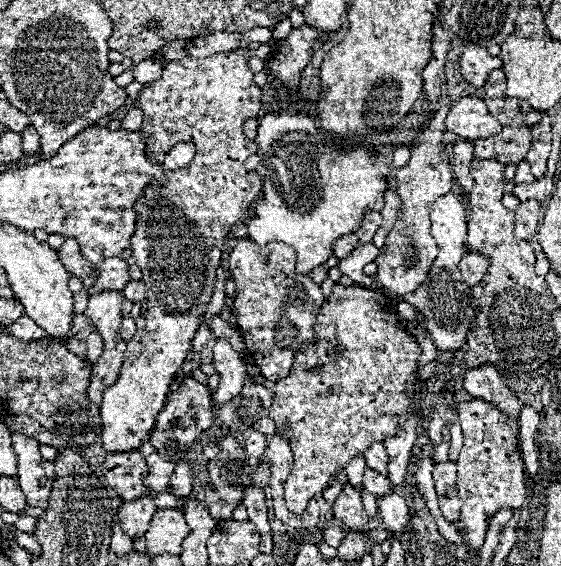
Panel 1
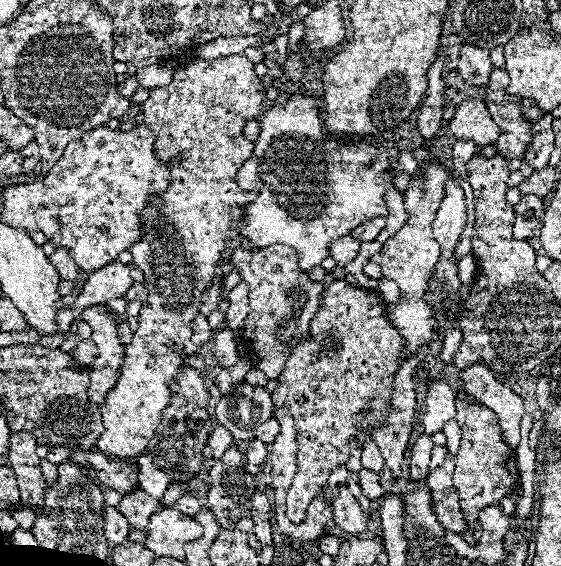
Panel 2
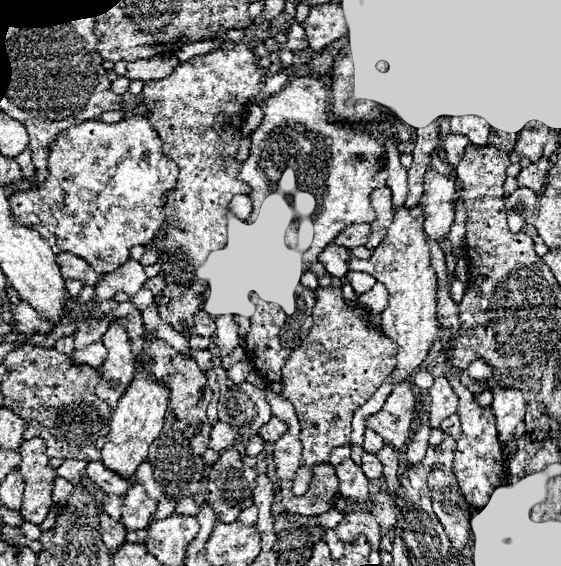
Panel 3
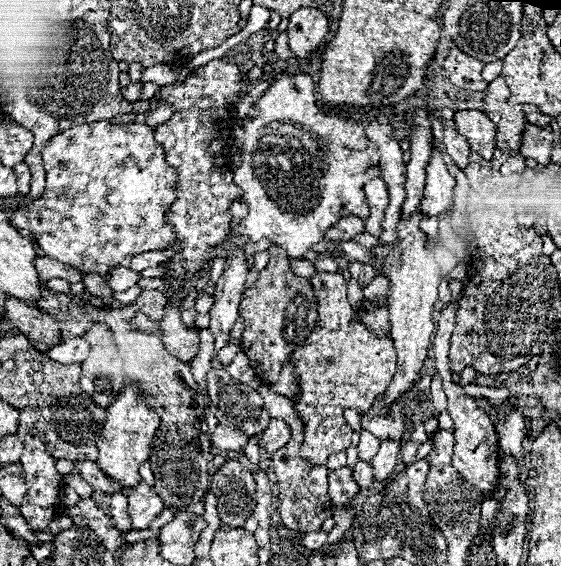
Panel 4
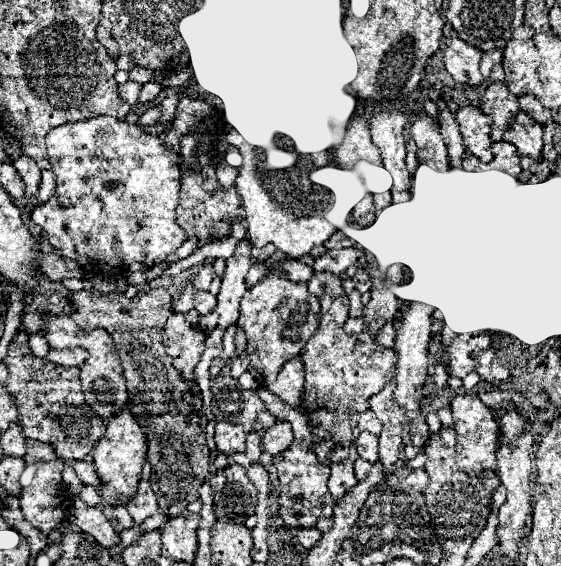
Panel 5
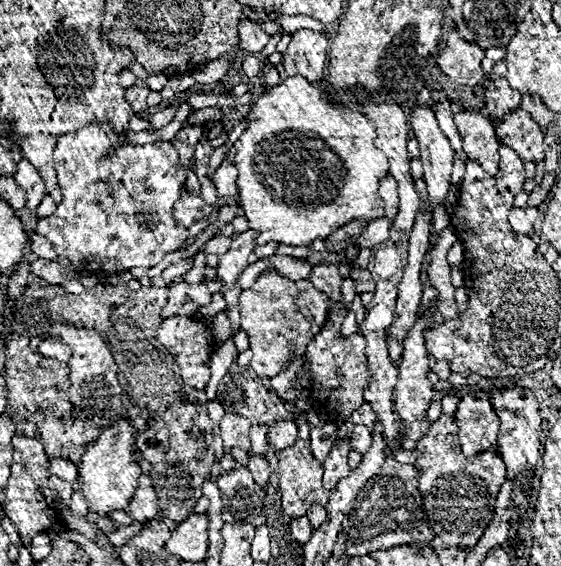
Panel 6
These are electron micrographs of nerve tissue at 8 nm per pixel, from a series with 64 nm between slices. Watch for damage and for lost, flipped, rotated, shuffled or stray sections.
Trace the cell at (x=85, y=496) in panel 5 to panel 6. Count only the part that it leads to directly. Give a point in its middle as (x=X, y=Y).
(x=80, y=504)

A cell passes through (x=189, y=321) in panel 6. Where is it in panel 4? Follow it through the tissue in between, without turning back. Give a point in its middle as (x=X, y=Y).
(x=182, y=342)

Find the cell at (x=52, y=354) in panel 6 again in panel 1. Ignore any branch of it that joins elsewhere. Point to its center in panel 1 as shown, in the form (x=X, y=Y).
(x=95, y=348)

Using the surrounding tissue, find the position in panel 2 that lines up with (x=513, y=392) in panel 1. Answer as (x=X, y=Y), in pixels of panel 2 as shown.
(x=509, y=391)

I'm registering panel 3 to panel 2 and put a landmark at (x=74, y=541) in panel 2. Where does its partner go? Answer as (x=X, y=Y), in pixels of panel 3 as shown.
(x=77, y=551)

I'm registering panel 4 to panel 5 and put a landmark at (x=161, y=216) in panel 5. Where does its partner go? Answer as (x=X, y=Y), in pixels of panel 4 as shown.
(x=156, y=216)

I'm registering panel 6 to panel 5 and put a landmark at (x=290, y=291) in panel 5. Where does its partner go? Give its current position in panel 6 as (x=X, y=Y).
(x=292, y=285)

